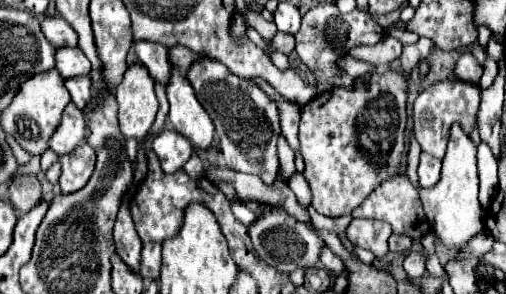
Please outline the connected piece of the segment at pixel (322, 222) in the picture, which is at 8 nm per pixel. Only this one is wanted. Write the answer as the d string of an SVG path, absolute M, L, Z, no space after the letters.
M308 206L307 211L310 215L310 219L312 219L312 223L314 223L316 227L326 229L326 231L336 233L336 235L338 235L338 233L344 233L344 231L346 231L346 227L348 227L348 223L352 221L352 217L350 217L350 215L344 215L344 217L338 217L338 219L324 217L324 215L316 213L316 210L312 206Z

